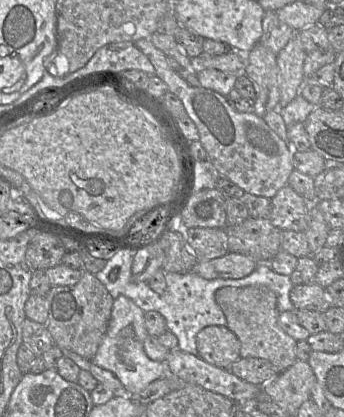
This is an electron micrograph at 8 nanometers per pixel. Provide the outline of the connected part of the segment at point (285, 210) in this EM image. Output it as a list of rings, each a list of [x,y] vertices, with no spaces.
[[[286,185],[271,198],[271,203],[269,220],[275,227],[282,231],[304,232],[309,223],[310,202]]]

